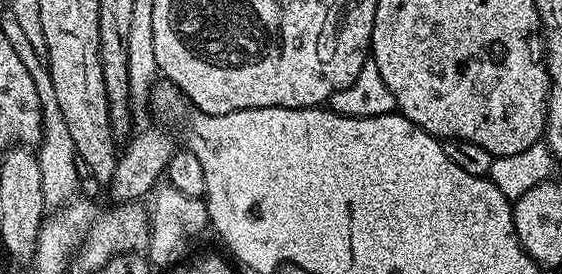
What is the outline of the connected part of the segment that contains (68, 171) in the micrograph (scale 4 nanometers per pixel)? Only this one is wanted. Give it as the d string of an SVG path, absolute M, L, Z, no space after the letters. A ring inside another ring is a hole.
M19 50L18 56L24 63L24 69L34 78L36 93L40 97L40 109L42 110L42 141L37 144L36 154L40 165L40 185L44 193L46 207L55 209L61 207L67 200L75 198L78 187L78 171L80 163L74 153L72 133L68 133L68 125L64 121L64 113L60 113L60 105L56 105L56 89L52 89L52 77L43 56L31 53L29 50ZM34 54L34 55L29 55Z

